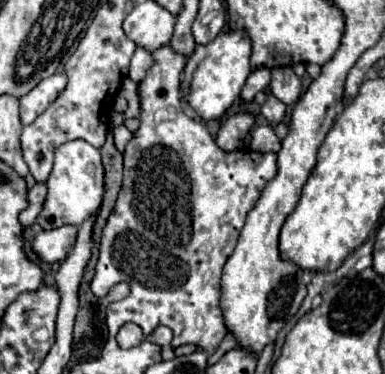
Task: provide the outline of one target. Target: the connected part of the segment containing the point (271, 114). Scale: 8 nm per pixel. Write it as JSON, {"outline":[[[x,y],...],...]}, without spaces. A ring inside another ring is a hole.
{"outline":[[[269,92],[269,100],[261,106],[261,114],[267,118],[267,122],[271,126],[277,126],[279,122],[283,122],[285,118],[285,104],[281,100],[277,100],[271,92]]]}

